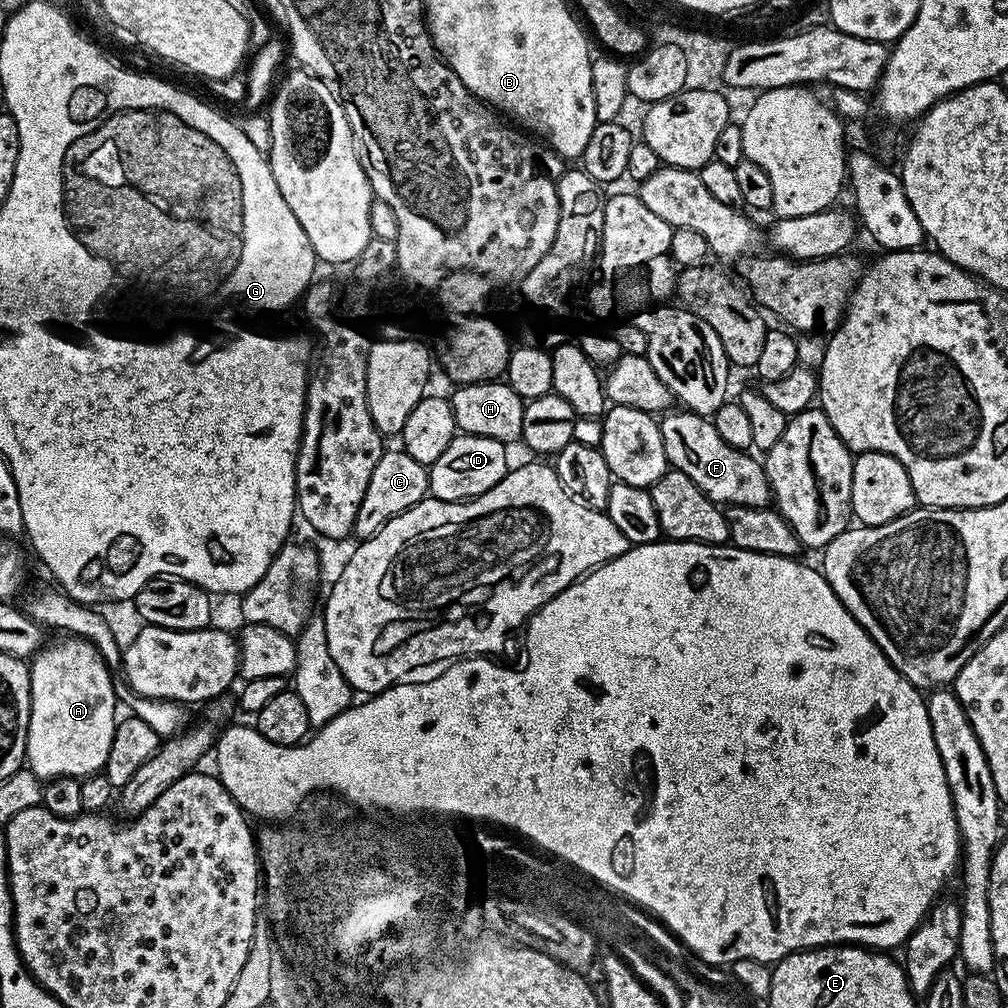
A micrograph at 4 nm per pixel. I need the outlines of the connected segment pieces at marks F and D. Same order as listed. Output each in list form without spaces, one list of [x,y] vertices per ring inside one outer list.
[[[669,410],[663,413],[658,420],[660,433],[662,434],[662,446],[666,446],[666,458],[669,465],[675,471],[686,474],[686,478],[691,478],[694,486],[698,486],[698,490],[702,490],[702,494],[706,494],[706,498],[710,498],[715,504],[721,506],[737,504],[747,508],[769,507],[772,500],[772,487],[768,481],[768,476],[764,472],[763,463],[755,455],[722,442],[718,430],[714,427],[709,417],[700,416],[697,412],[687,410],[676,411]]]
[[[457,434],[446,446],[442,458],[438,458],[428,469],[428,490],[438,500],[471,500],[490,490],[510,470],[509,449],[494,438]]]

